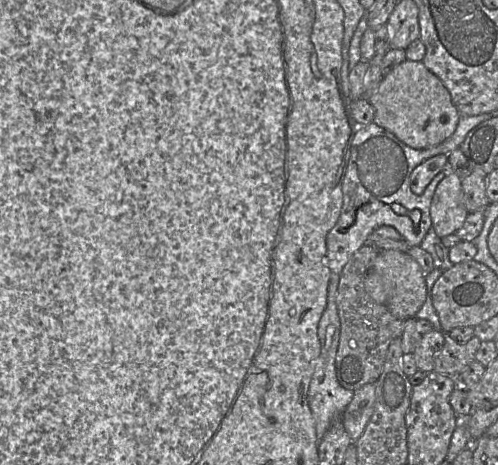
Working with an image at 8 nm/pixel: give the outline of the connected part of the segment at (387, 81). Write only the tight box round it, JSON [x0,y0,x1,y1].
[369,60,460,149]

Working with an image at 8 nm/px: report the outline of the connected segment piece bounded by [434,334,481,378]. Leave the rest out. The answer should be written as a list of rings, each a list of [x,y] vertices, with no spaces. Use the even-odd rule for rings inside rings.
[[[445,334],[444,345],[435,359],[434,371],[446,376],[457,377],[473,360],[481,341],[473,336],[466,343],[457,343]]]

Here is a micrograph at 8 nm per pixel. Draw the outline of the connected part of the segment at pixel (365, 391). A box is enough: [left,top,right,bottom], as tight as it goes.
[342,383,375,443]

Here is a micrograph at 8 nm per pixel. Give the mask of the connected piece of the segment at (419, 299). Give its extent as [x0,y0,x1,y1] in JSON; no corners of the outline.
[364,250,426,319]

